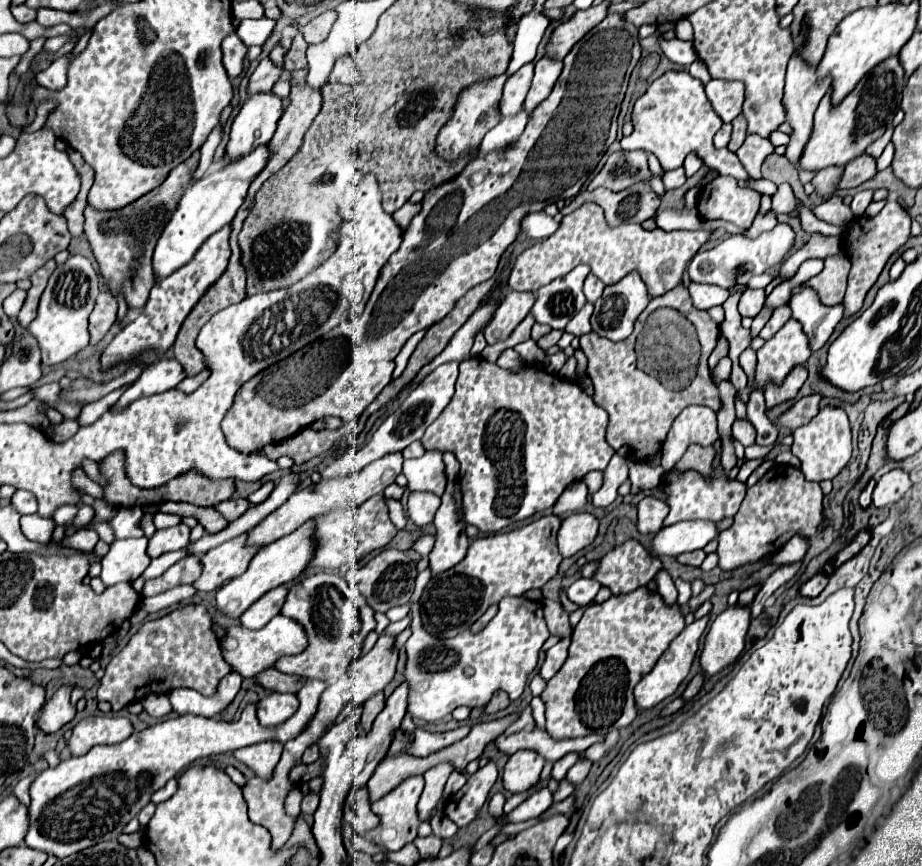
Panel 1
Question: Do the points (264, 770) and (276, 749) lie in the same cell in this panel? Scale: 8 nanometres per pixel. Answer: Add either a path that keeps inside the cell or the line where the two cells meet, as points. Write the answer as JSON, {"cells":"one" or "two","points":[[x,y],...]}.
{"cells":"one","points":[[271,760]]}

